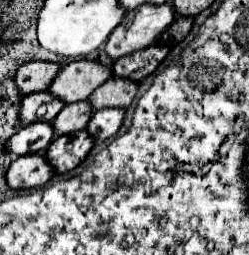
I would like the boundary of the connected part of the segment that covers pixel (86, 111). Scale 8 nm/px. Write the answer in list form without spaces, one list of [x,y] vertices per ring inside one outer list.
[[[79,101],[65,105],[63,111],[53,119],[53,131],[55,135],[71,135],[75,131],[83,131],[93,115],[93,109],[89,101]]]

